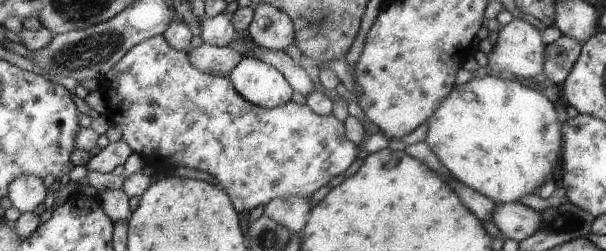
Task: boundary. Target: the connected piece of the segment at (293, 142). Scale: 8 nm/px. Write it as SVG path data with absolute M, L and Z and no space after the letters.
M154 35L132 47L106 75L101 77L102 83L99 90L105 96L107 106L105 114L110 117L114 126L120 128L120 132L122 132L121 139L130 145L133 152L138 152L141 156L148 156L148 160L167 160L168 164L174 164L175 168L206 170L210 176L214 176L214 180L218 182L224 192L227 192L228 196L232 196L232 200L236 200L236 208L240 208L240 212L247 211L249 213L259 205L266 206L271 200L282 198L282 196L312 196L316 190L326 186L331 180L335 180L334 177L342 174L354 162L356 148L346 136L344 123L334 117L332 113L317 115L306 103L298 104L292 100L271 109L256 106L240 96L228 76L222 74L215 76L194 68L188 62L187 53L185 50L171 48L170 42L164 35Z

